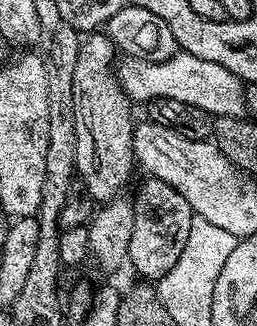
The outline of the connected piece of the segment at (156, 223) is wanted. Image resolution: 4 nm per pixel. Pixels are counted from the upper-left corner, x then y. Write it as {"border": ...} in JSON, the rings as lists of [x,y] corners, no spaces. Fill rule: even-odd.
{"border":[[[146,180],[146,185],[132,198],[135,227],[131,227],[131,243],[129,244],[128,264],[138,273],[138,278],[149,283],[160,281],[175,262],[183,255],[183,246],[187,243],[187,235],[191,232],[193,208],[171,187],[162,181]]]}

